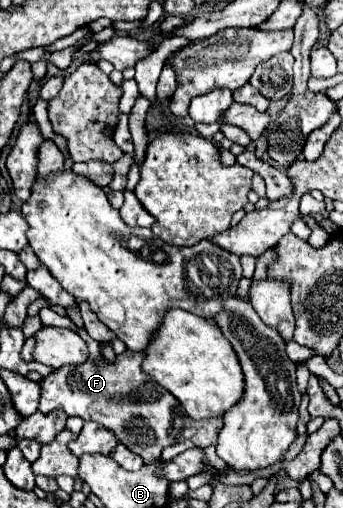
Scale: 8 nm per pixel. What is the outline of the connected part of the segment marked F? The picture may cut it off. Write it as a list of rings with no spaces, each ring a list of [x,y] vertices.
[[[88,335],[88,361],[76,367],[60,367],[48,379],[42,379],[40,411],[50,413],[62,407],[68,415],[82,417],[84,421],[96,421],[102,427],[114,431],[120,443],[138,453],[144,463],[150,463],[152,451],[174,445],[176,439],[218,439],[222,419],[194,421],[186,415],[180,401],[164,391],[148,373],[142,371],[142,353],[124,351],[110,363],[100,355],[98,343]]]

